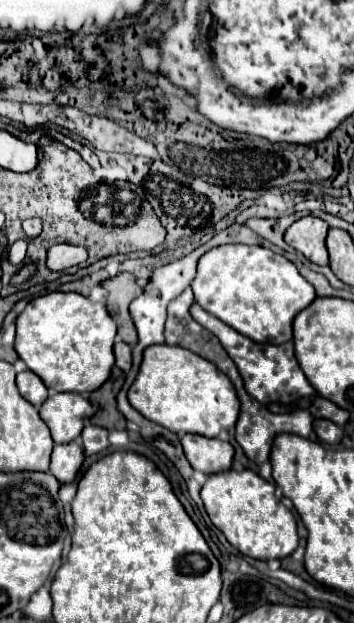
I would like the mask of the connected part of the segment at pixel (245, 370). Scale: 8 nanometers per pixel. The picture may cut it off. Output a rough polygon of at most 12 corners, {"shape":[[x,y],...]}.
{"shape":[[199,304],[191,316],[209,328],[239,368],[245,390],[269,406],[307,398],[293,342],[257,344]]}

